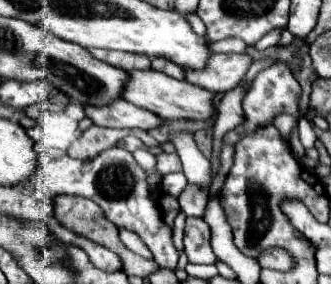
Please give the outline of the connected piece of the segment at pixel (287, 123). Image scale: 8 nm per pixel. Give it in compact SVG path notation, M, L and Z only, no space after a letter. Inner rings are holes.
M281 113L281 115L277 115L277 117L273 119L273 125L281 131L281 135L289 137L289 133L291 133L291 129L293 129L293 125L295 125L295 117L293 117L293 115L287 115L287 113Z

